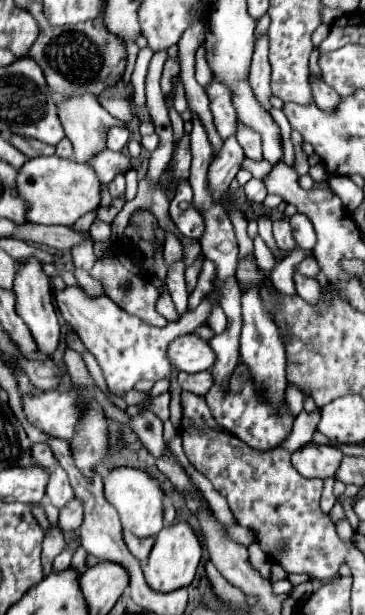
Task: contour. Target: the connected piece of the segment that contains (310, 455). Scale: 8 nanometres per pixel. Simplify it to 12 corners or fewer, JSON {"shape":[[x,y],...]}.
{"shape":[[308,443],[292,453],[304,477],[334,477],[342,453]]}

